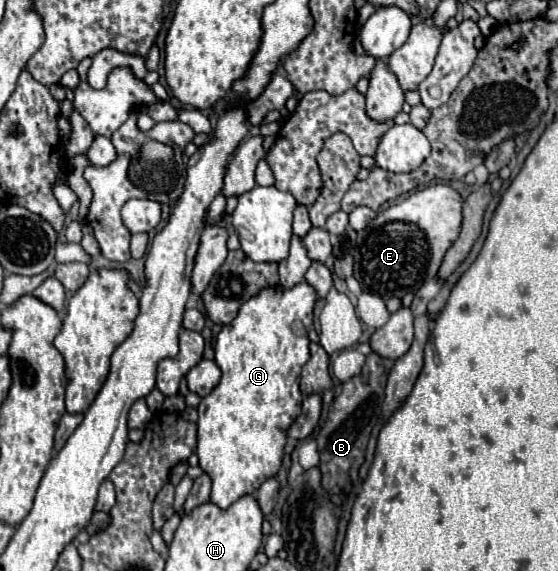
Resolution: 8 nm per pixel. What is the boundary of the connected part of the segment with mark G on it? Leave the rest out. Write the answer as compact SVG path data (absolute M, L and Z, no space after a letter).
M301 281L297 283L295 287L291 289L285 289L281 285L275 285L275 287L265 287L261 289L255 297L251 297L249 301L245 301L241 307L239 307L239 313L237 317L229 323L229 325L223 325L219 335L217 335L217 343L215 343L215 363L219 365L221 369L221 381L219 385L207 395L201 399L197 411L199 411L199 421L197 421L197 455L199 455L199 465L205 473L211 475L211 481L213 481L213 491L211 491L211 501L215 505L219 505L221 509L227 509L233 501L237 501L239 497L247 495L247 493L257 493L259 485L267 479L267 477L273 477L279 467L281 467L281 459L283 459L283 447L285 447L285 441L287 441L287 427L295 421L295 417L301 414L301 391L299 388L299 382L301 377L301 369L305 365L305 361L309 359L309 337L307 337L307 331L309 327L313 325L313 307L315 307L315 299L317 299L317 293L315 289L307 283L307 281Z

